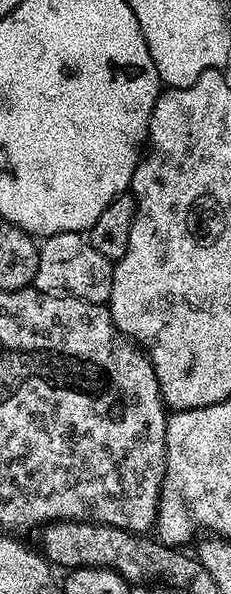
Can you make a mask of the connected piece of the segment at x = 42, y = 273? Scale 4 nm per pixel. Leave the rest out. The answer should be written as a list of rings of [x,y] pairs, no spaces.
[[[83,234],[49,235],[38,247],[38,269],[36,270],[34,286],[37,291],[47,291],[58,295],[73,295],[75,299],[82,301],[107,304],[112,288],[113,266],[113,260],[102,257],[102,253],[98,253],[98,249],[94,249],[94,245],[90,245]]]

